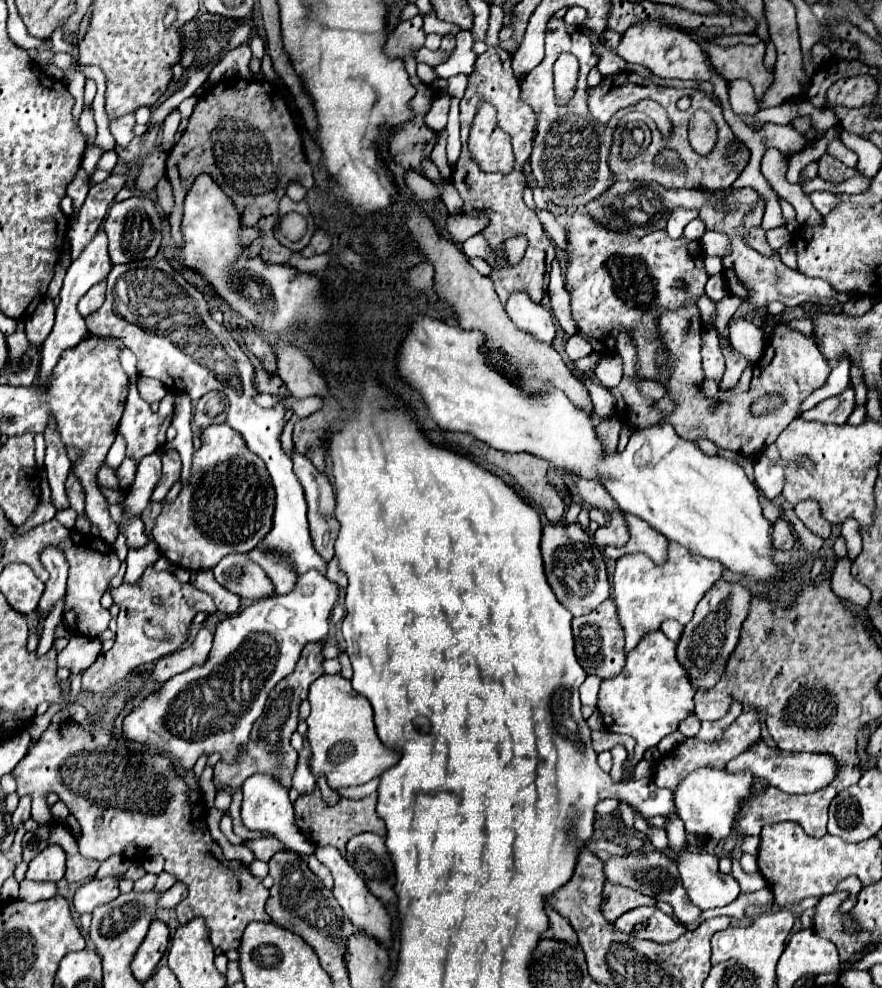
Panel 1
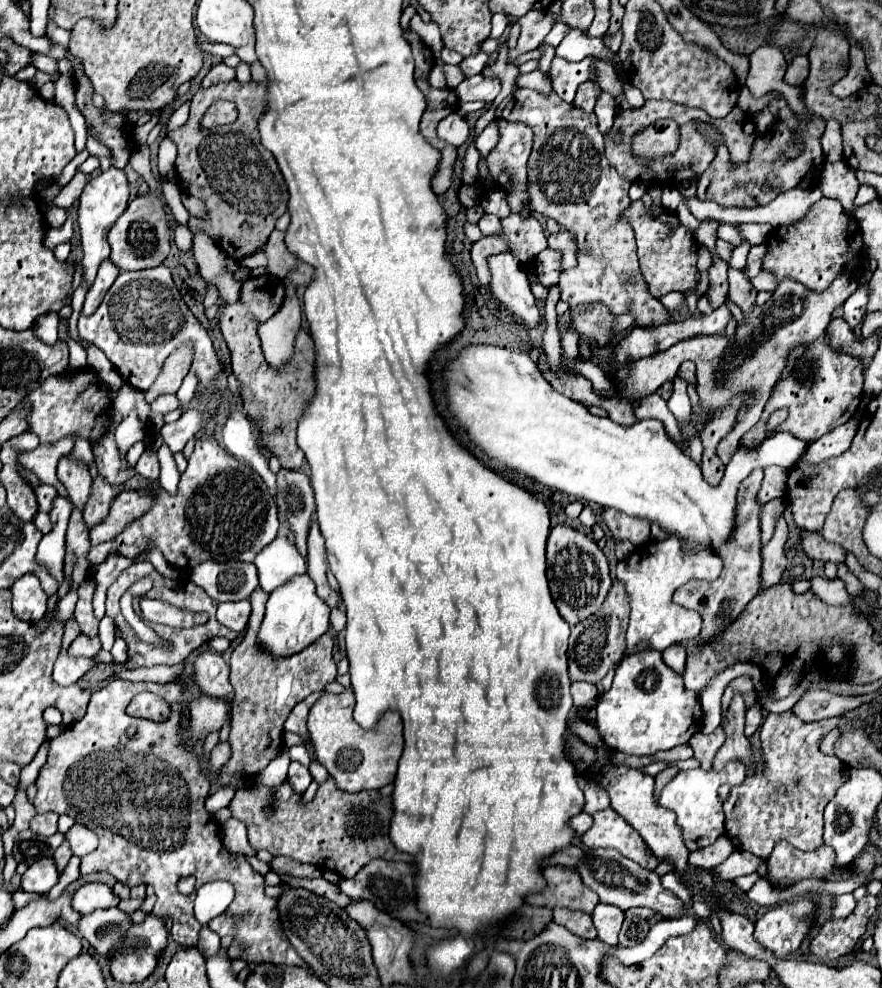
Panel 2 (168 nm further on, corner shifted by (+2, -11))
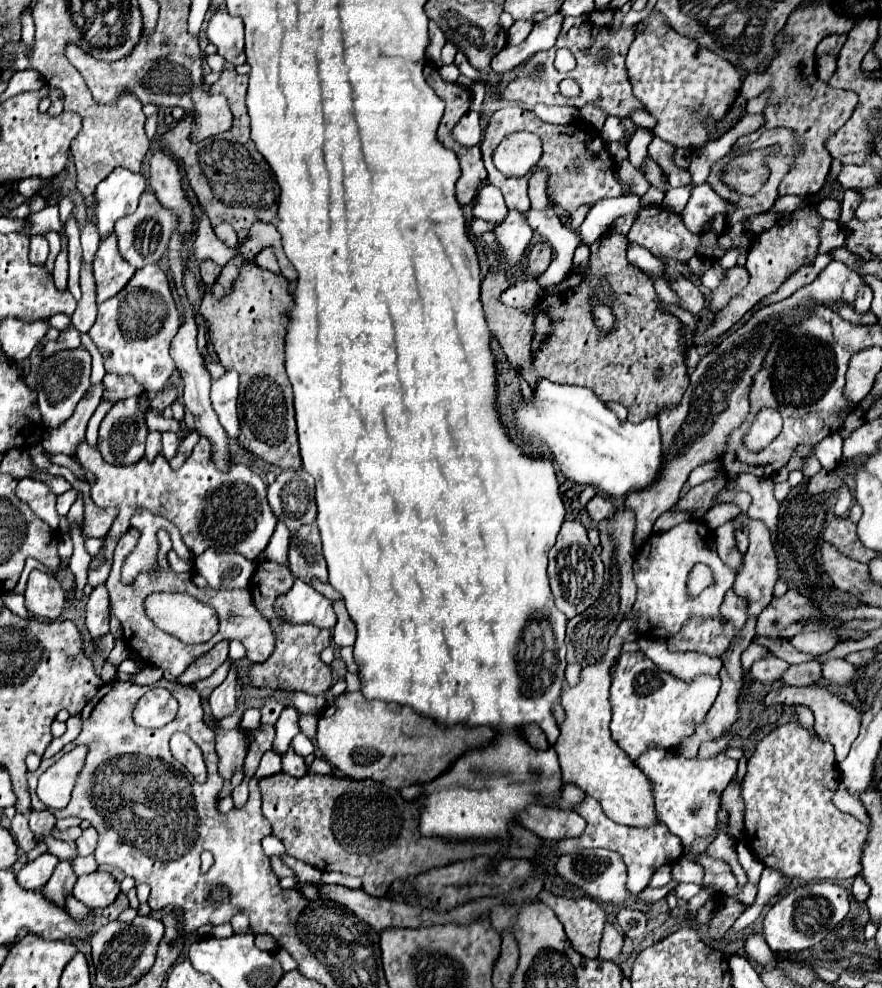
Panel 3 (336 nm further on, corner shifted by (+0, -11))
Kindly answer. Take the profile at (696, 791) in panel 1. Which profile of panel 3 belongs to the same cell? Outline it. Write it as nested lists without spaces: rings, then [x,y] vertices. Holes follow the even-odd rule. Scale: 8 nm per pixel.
[[[649,748],[635,762],[653,782],[655,790],[655,808],[659,820],[681,838],[683,846],[691,846],[695,836],[709,836],[717,828],[717,810],[721,806],[721,792],[729,786],[737,772],[737,760],[719,754],[709,760],[683,758],[679,754],[671,754],[663,748]],[[699,806],[699,810],[693,810]]]

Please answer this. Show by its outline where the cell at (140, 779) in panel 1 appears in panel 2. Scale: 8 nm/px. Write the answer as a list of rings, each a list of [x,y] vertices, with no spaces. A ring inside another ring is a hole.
[[[115,676],[109,678],[107,682],[109,682],[109,684],[97,688],[97,690],[93,692],[93,698],[91,698],[91,702],[89,702],[87,714],[85,714],[79,722],[75,722],[73,726],[65,728],[65,732],[63,732],[61,736],[57,736],[57,738],[51,740],[49,758],[47,758],[45,766],[41,768],[41,772],[39,772],[39,778],[35,780],[35,786],[37,786],[37,796],[35,796],[35,800],[33,800],[35,810],[37,810],[39,814],[49,812],[49,810],[53,810],[53,812],[57,812],[57,814],[69,814],[69,816],[73,816],[79,824],[89,826],[89,830],[93,830],[93,832],[99,836],[99,848],[97,848],[95,852],[91,852],[91,854],[87,854],[87,856],[81,858],[81,874],[83,874],[83,876],[85,876],[85,874],[91,874],[91,872],[109,872],[109,874],[113,874],[119,882],[123,882],[123,884],[127,884],[127,886],[131,886],[131,888],[133,888],[133,886],[139,886],[139,884],[145,884],[145,886],[149,884],[149,886],[153,886],[153,888],[155,888],[155,896],[157,896],[153,914],[155,914],[157,918],[163,918],[163,916],[169,916],[169,918],[171,918],[171,922],[173,922],[173,926],[171,926],[171,938],[173,938],[179,946],[183,946],[183,948],[197,946],[201,924],[199,924],[199,922],[195,920],[195,916],[193,916],[195,892],[189,894],[189,896],[183,896],[183,894],[177,890],[177,882],[179,882],[181,878],[185,878],[185,876],[195,876],[195,878],[197,878],[195,886],[203,886],[203,884],[207,884],[207,882],[211,882],[211,880],[227,880],[227,882],[231,882],[231,884],[235,886],[235,898],[233,898],[233,902],[229,904],[229,908],[227,908],[221,916],[217,916],[215,920],[209,922],[209,928],[211,928],[213,932],[217,932],[219,936],[227,936],[227,934],[229,934],[229,936],[233,936],[235,940],[239,940],[241,944],[247,944],[249,948],[241,954],[241,958],[247,960],[247,962],[253,962],[253,964],[255,964],[255,962],[263,962],[263,960],[269,962],[269,960],[271,960],[273,964],[285,964],[285,966],[295,966],[295,968],[307,968],[307,970],[309,970],[307,962],[297,954],[297,950],[295,950],[295,948],[291,946],[291,942],[285,938],[285,932],[283,932],[281,922],[279,922],[277,900],[275,900],[275,898],[265,898],[265,878],[251,868],[251,864],[247,862],[247,858],[245,858],[243,854],[235,854],[235,858],[231,858],[231,852],[225,848],[223,838],[221,838],[221,824],[215,820],[213,814],[209,814],[209,812],[205,810],[205,800],[207,800],[207,796],[209,796],[211,782],[207,780],[207,772],[203,770],[203,766],[199,766],[197,756],[183,746],[181,736],[179,736],[179,728],[181,728],[181,688],[183,688],[183,686],[179,686],[179,684],[155,684],[155,682],[129,682],[129,680],[121,680],[121,678],[115,678]],[[141,692],[153,692],[153,694],[159,694],[161,698],[165,698],[165,700],[171,704],[171,718],[165,720],[165,722],[161,722],[161,724],[155,724],[155,722],[151,722],[151,720],[139,720],[139,718],[127,716],[127,714],[125,714],[127,704],[129,704],[137,694],[141,694]]]

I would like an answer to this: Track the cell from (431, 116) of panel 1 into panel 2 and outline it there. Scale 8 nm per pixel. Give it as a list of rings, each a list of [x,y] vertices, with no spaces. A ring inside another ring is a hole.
[[[457,112],[449,114],[449,118],[445,118],[445,120],[441,122],[441,126],[437,126],[437,130],[439,130],[437,136],[439,136],[441,140],[453,144],[455,148],[463,146],[463,144],[469,140],[469,136],[471,136],[471,126],[469,126],[469,122],[467,122],[461,114],[457,114]]]

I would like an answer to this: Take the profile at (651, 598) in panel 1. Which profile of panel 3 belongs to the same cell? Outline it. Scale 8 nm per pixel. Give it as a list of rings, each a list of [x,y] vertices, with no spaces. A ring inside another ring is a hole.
[[[683,522],[663,534],[653,534],[639,548],[633,562],[633,578],[637,584],[637,600],[633,610],[639,636],[671,638],[671,634],[683,630],[691,618],[715,618],[715,614],[719,614],[723,596],[735,582],[735,572],[719,560],[711,528],[701,522]],[[697,562],[703,562],[713,570],[715,584],[707,586],[699,598],[689,600],[685,594],[685,580]]]

